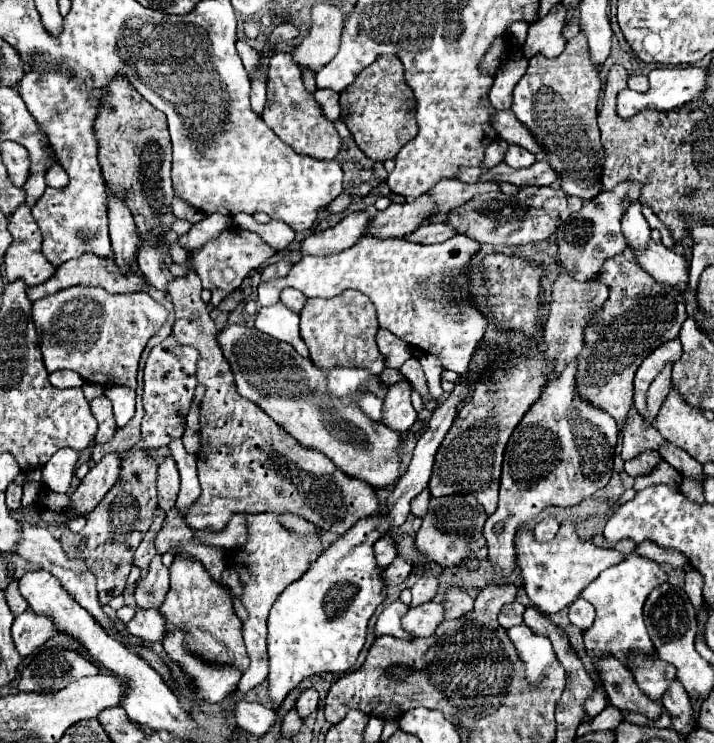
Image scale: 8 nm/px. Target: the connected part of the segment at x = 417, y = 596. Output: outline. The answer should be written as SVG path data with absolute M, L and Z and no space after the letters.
M422 575L412 587L412 607L428 603L434 599L438 589L438 579L432 575Z

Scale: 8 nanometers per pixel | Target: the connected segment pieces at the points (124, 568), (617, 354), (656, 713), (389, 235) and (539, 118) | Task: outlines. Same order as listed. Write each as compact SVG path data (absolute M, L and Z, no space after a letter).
M142 447L128 449L120 465L120 477L116 485L96 505L90 517L86 517L86 527L80 533L72 533L62 521L60 513L54 513L54 511L40 513L42 521L60 529L62 533L60 543L66 555L70 559L82 559L88 565L88 569L98 577L98 597L102 605L106 605L112 597L122 595L126 587L126 579L132 569L134 551L138 549L142 537L148 533L152 525L154 507L158 505L156 503L156 469L158 469L158 463L150 455L150 451Z
M624 253L606 259L594 281L602 281L610 289L610 295L584 333L576 385L584 401L610 413L622 425L622 417L632 407L632 383L638 365L662 343L676 339L688 315L678 289L658 285L634 259L626 259Z
M614 657L600 659L600 679L602 679L602 685L606 687L610 703L614 703L616 709L628 711L628 713L640 713L650 721L660 719L664 711L662 703L654 703L644 693L640 693L632 673Z
M424 193L414 203L392 203L384 211L376 211L370 219L370 229L364 235L376 239L396 239L418 229L434 211L436 201Z
M578 33L572 41L568 41L560 57L548 59L534 55L526 75L516 83L512 95L512 111L516 119L530 129L534 139L542 145L546 163L550 163L558 173L562 191L584 201L594 199L602 191L602 165L606 153L596 125L600 89L600 73L590 63L586 35Z

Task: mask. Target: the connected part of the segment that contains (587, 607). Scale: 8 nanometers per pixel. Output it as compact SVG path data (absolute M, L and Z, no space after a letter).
M578 597L578 599L570 605L570 623L576 625L578 629L586 631L586 629L594 623L594 617L596 617L594 607L592 607L586 599Z

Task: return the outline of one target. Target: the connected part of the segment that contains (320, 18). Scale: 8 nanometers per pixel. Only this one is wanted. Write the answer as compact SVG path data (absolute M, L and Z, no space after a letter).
M328 3L314 5L314 9L312 9L312 27L310 27L308 35L292 49L292 61L298 63L300 69L310 69L314 73L318 69L322 69L324 65L328 65L332 61L332 57L338 53L342 25L344 25L344 11L340 7L334 7L334 5L328 5Z

